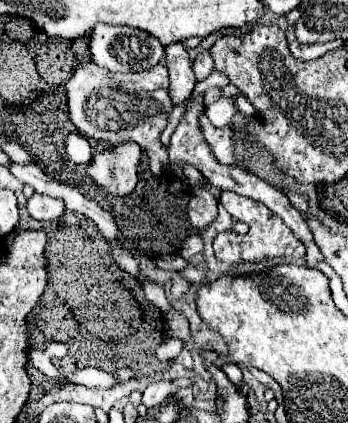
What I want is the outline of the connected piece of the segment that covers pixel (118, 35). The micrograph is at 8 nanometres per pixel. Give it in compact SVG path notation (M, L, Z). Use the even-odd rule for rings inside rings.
M95 24L89 36L89 52L91 60L107 68L109 72L135 72L135 70L147 70L149 66L155 66L163 56L165 48L157 38L147 34L145 30L137 30L131 26L107 26L107 24Z

